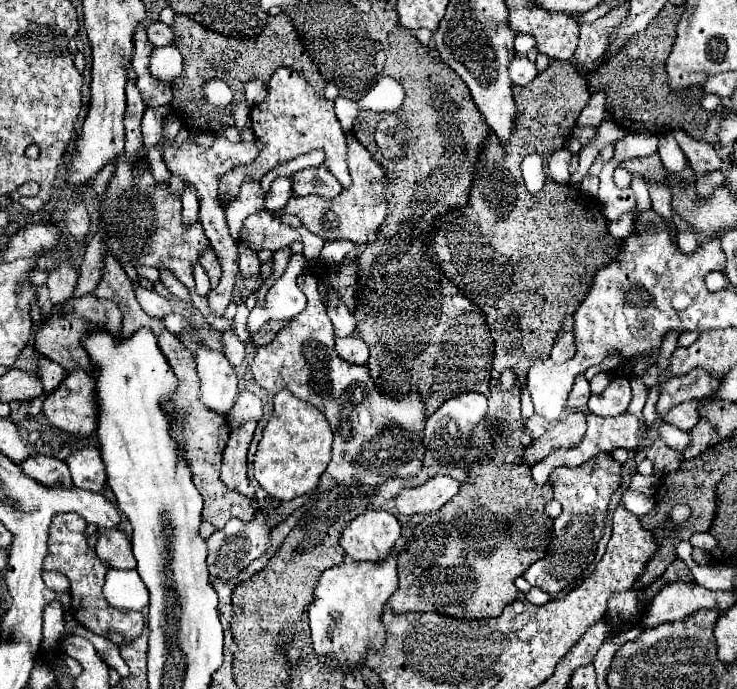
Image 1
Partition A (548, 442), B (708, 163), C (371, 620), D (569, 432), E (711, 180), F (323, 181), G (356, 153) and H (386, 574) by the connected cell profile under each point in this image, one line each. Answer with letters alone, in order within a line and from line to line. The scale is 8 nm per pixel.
A D
B
C H
E
F
G

